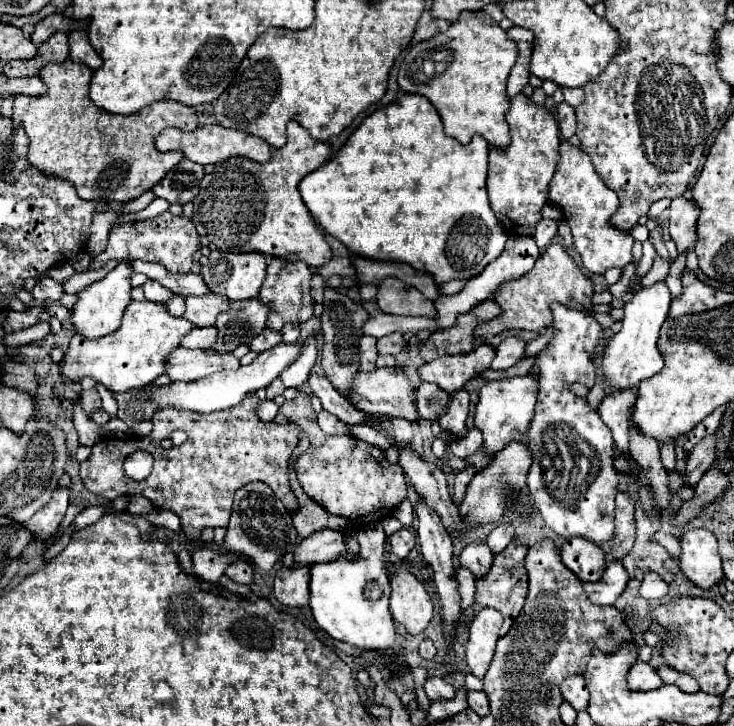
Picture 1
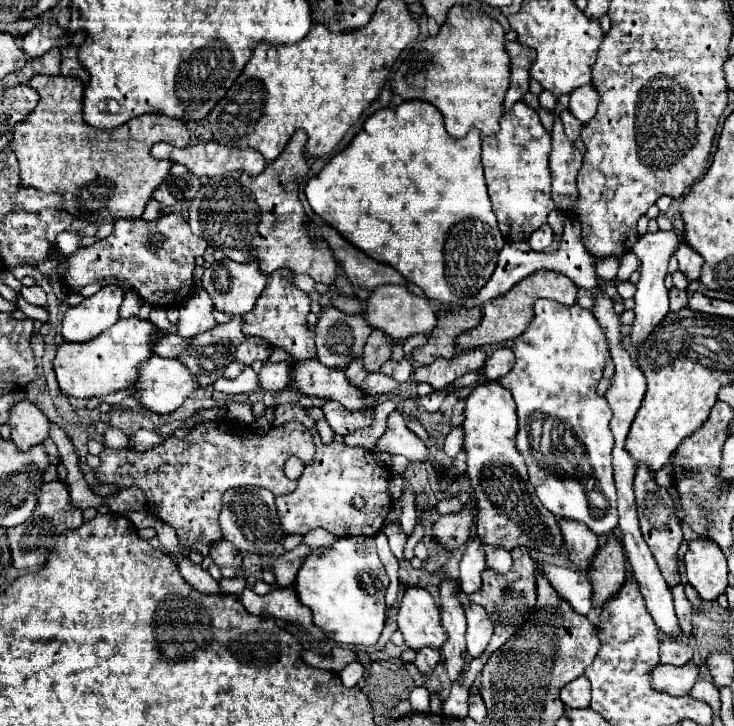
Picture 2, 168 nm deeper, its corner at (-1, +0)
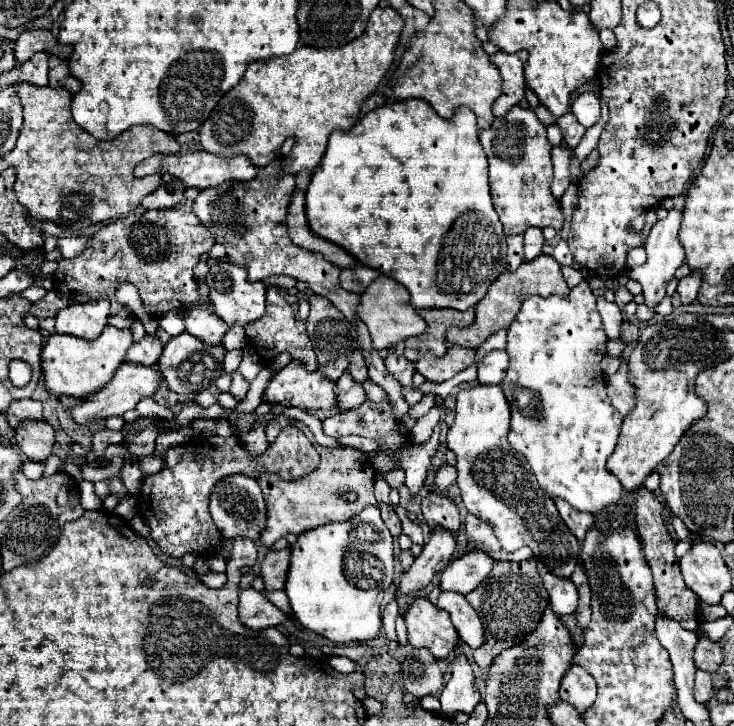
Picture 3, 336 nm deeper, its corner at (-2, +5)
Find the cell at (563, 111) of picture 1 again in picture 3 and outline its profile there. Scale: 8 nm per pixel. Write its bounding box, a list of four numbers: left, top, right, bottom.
[558,113,584,149]

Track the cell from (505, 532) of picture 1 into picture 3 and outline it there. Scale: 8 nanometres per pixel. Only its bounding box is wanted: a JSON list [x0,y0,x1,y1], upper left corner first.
[440,553,494,595]

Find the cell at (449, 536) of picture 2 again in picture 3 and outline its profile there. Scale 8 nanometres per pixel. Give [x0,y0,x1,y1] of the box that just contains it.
[398,529,456,595]

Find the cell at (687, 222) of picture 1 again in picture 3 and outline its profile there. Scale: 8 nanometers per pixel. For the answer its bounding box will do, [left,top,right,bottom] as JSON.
[676,273,702,305]

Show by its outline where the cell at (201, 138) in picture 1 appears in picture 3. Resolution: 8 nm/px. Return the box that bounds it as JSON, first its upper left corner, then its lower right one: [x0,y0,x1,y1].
[134,151,260,191]

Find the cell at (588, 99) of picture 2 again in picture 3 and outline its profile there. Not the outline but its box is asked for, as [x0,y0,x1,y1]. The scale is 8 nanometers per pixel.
[572,93,600,127]

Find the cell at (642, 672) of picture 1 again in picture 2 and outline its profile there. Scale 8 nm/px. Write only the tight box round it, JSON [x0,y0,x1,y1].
[649,664,699,696]

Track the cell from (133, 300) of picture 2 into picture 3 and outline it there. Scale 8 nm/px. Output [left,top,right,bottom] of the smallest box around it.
[108,311,134,329]

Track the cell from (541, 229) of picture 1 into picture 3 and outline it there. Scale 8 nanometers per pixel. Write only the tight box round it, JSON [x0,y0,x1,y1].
[524,227,544,261]

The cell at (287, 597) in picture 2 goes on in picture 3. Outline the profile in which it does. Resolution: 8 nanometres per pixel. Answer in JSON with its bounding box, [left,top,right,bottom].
[240,587,287,631]

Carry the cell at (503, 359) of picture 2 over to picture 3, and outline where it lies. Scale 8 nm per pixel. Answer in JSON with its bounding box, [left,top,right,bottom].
[478,351,508,385]

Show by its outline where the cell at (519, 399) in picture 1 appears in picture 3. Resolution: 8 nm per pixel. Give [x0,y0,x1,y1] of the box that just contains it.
[448,385,580,579]

